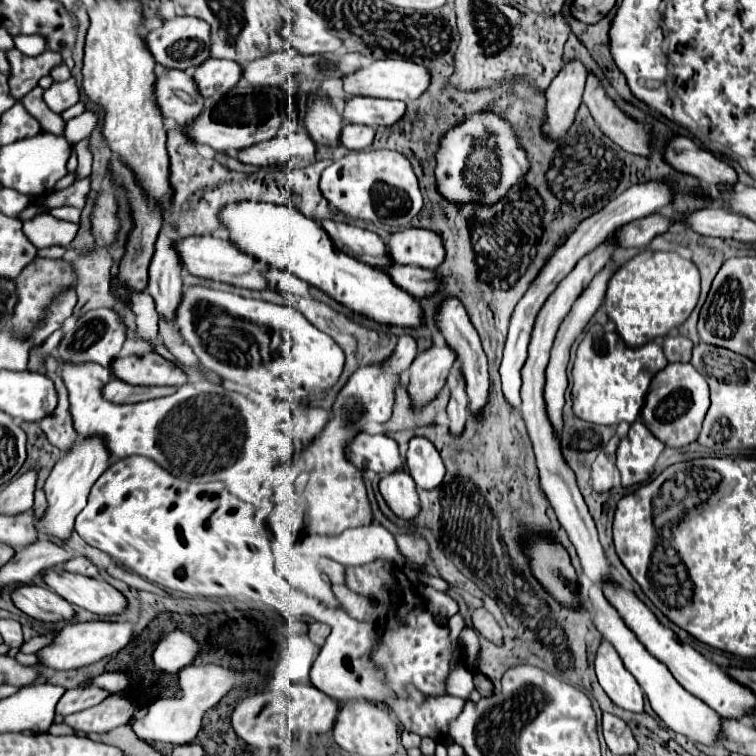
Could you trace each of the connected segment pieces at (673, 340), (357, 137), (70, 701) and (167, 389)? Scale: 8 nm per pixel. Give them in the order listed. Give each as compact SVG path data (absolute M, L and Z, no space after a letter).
M679 334L667 336L663 342L663 352L669 362L689 362L691 350L693 350L691 340L685 336L679 336Z
M347 124L341 134L341 144L349 150L371 148L373 140L375 140L375 128L363 124Z
M73 688L73 690L67 690L63 694L63 698L59 700L57 712L61 712L61 714L79 712L79 710L85 710L85 708L91 708L91 706L99 704L107 696L109 696L109 692L101 690L101 688L85 688L85 690Z
M113 378L105 388L103 394L107 400L117 404L129 404L129 402L143 402L153 400L161 396L175 394L175 386L129 386L127 382L121 382L119 378Z

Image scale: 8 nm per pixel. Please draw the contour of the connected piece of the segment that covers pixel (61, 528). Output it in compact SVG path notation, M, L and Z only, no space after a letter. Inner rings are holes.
M87 438L77 442L77 446L55 464L43 488L47 496L47 510L41 518L35 520L35 530L39 532L39 536L45 536L51 542L57 542L59 546L67 546L67 540L73 532L75 516L79 514L81 508L85 508L89 490L97 482L97 478L107 470L107 464L109 464L109 452L105 450L99 438Z

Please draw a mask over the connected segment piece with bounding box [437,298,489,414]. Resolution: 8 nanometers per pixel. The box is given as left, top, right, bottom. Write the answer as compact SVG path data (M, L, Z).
M455 298L445 300L439 306L439 314L437 314L437 326L441 330L441 334L445 336L447 344L455 350L457 354L457 362L459 362L459 370L465 378L465 388L467 388L467 396L469 396L469 408L473 414L477 414L485 404L487 404L487 390L489 390L489 376L487 376L487 356L483 352L481 340L477 330L473 328L473 324L467 318L465 308L461 306L461 302L457 302Z

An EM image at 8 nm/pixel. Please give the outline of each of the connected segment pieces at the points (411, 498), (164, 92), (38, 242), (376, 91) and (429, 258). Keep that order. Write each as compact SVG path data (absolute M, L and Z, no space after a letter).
M395 472L383 476L379 482L379 490L395 516L403 520L411 520L419 516L421 504L417 496L417 486L407 472Z
M171 70L167 76L157 76L157 104L165 118L173 118L181 128L187 128L201 114L203 100L197 84L183 70Z
M39 214L23 222L23 232L33 242L35 248L47 248L55 244L69 246L77 236L77 230L79 230L79 224L59 220L51 214Z
M387 58L387 60L379 60L379 62L371 64L371 66L365 66L365 68L357 70L355 74L345 76L345 92L411 102L411 100L417 100L429 88L429 82L431 82L429 68L409 62L409 60L401 60L401 58Z
M405 228L395 232L387 248L393 262L427 270L437 270L437 266L441 266L441 258L445 258L441 236L425 228Z

